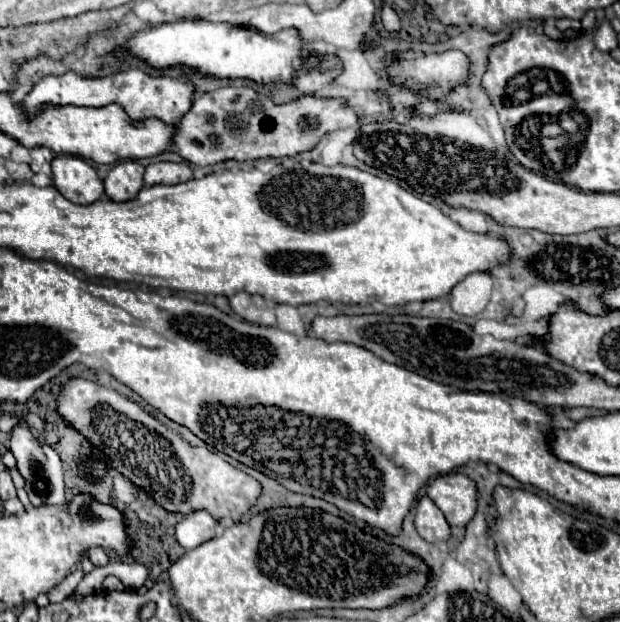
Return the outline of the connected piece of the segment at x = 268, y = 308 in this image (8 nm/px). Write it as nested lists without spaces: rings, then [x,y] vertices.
[[[238,292],[238,294],[230,296],[230,306],[246,322],[262,324],[262,326],[274,326],[276,324],[274,304],[268,302],[268,300],[264,300],[258,294]]]

